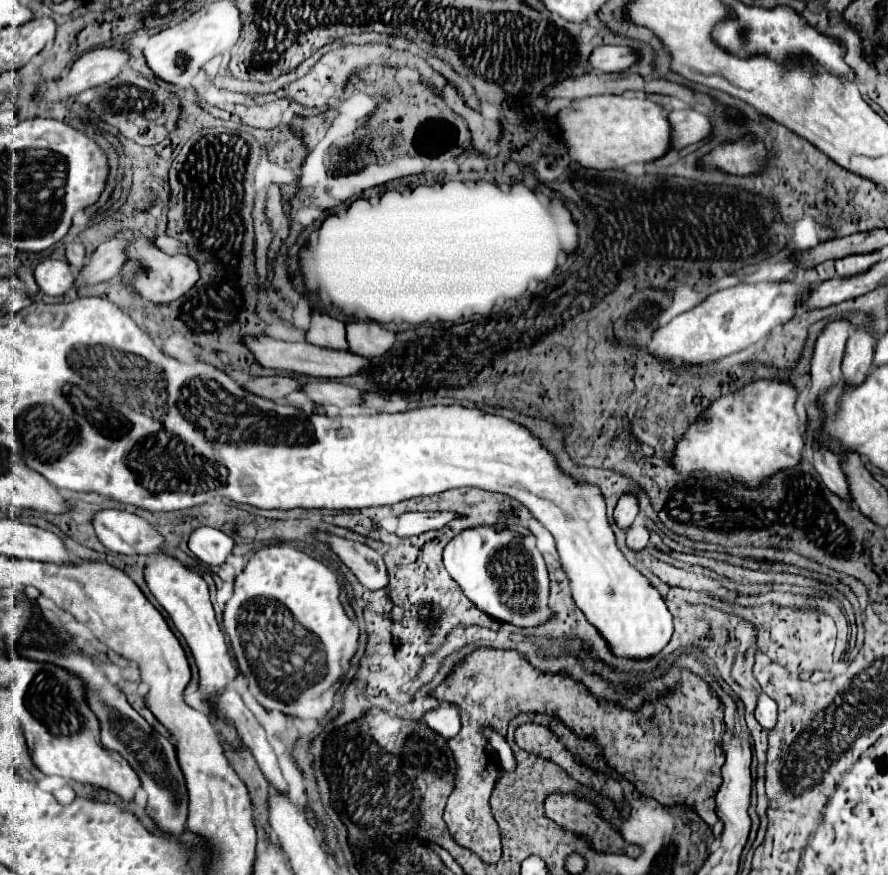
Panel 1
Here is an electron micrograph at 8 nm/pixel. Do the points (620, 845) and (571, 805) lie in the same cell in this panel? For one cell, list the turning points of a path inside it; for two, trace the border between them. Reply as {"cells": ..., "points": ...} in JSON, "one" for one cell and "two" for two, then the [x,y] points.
{"cells":"one","points":[[600,822],[586,822]]}

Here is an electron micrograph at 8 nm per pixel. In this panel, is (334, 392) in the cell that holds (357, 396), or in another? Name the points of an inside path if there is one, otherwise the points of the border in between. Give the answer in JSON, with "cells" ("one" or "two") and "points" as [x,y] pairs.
{"cells":"one","points":[[346,395]]}

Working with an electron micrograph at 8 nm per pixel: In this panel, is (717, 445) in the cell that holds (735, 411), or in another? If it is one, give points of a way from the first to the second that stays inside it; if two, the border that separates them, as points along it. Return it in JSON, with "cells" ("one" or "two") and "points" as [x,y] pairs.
{"cells":"one","points":[[729,427]]}

